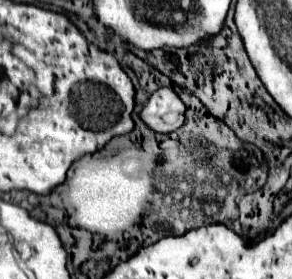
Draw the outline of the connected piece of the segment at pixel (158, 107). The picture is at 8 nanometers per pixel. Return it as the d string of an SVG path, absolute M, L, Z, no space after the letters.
M160 87L144 105L140 117L156 133L172 133L184 123L184 103L172 87Z

